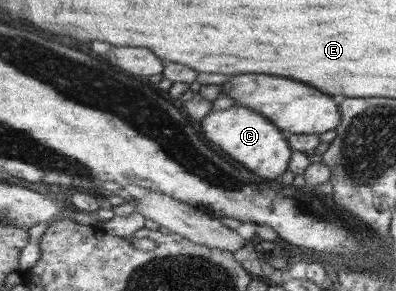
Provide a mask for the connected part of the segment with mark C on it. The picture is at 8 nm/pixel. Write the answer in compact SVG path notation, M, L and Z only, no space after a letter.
M237 105L225 110L211 111L201 122L202 132L213 146L219 146L233 160L243 164L263 181L278 183L282 174L289 171L293 149L285 132L265 115Z

